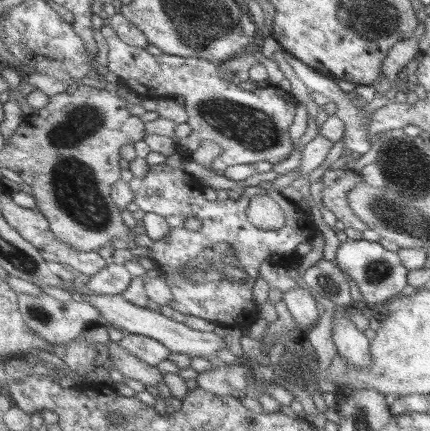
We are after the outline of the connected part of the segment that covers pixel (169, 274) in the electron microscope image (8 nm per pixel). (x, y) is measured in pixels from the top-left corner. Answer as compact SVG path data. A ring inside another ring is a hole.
M165 163L148 166L148 172L144 178L133 178L129 182L133 193L133 202L144 212L154 212L165 218L169 224L169 233L160 240L153 241L150 246L154 262L158 271L165 275L166 282L173 292L171 306L176 312L198 316L215 324L236 324L249 326L259 316L253 299L253 286L258 279L259 269L263 262L269 262L276 267L283 267L290 262L296 252L296 247L302 242L310 242L317 234L317 227L310 219L309 212L306 212L292 201L284 197L277 190L264 190L260 186L248 186L239 190L239 200L216 200L210 202L204 198L205 187L194 177L187 174L185 170L176 170ZM257 195L268 195L276 202L285 214L285 223L278 230L260 230L249 220L246 214L250 198ZM189 218L197 218L200 221L198 230L184 228L184 223Z

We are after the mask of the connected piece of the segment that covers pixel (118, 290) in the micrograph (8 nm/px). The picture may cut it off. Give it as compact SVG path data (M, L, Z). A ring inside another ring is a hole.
M111 263L90 277L85 287L90 294L121 295L129 287L132 279L133 276L125 266Z

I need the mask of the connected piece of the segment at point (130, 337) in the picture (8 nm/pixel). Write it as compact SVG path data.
M126 333L124 338L116 343L124 347L130 354L135 354L146 364L155 367L166 361L168 356L172 354L172 351L168 350L163 344L144 335Z

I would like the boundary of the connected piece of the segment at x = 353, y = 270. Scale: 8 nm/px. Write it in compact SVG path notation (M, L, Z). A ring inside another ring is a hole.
M346 240L339 246L334 262L342 270L344 276L350 277L356 282L366 300L364 302L368 302L371 307L376 309L384 301L400 296L402 288L407 284L409 271L400 264L398 254L389 252L376 241Z

